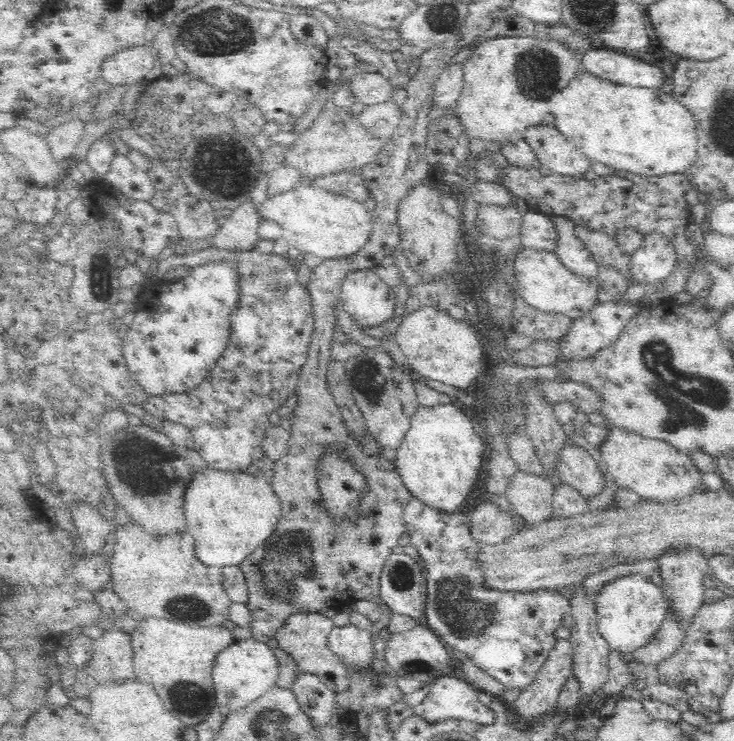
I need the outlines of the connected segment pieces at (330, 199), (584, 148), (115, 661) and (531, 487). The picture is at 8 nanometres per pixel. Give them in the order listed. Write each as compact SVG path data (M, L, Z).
M304 182L282 194L268 194L258 209L262 220L282 228L282 240L299 257L305 254L320 259L350 256L364 246L372 228L371 215L360 202L336 192L320 190L318 186L304 186Z
M582 69L572 77L568 86L555 96L551 118L555 127L576 144L582 154L590 160L608 164L617 173L624 170L644 175L662 176L682 173L698 156L696 144L696 122L694 116L660 88L632 88L629 84L614 84L604 77L597 77Z
M110 629L102 630L100 638L93 640L94 658L88 662L86 671L98 682L105 680L124 680L134 676L134 666L132 666L132 644L130 644L130 634Z
M518 470L511 476L504 495L508 500L507 507L521 519L524 525L528 526L552 518L551 508L554 491L553 483L546 477Z

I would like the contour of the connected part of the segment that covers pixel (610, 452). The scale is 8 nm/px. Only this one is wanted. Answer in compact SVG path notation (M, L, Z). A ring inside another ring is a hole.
M609 429L604 445L598 448L601 464L614 478L614 484L637 494L637 499L666 502L703 492L702 475L692 457L662 440L651 440L624 430Z

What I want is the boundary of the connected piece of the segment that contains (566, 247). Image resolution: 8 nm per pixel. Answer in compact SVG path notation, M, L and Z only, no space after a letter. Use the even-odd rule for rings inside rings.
M564 215L550 217L557 232L554 251L562 264L577 275L597 276L599 264L596 264L586 242L576 234L576 221Z

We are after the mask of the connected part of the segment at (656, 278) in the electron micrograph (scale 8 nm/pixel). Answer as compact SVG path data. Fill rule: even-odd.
M660 231L643 235L641 245L631 254L632 279L638 284L662 288L667 276L679 268L678 255L672 240Z

